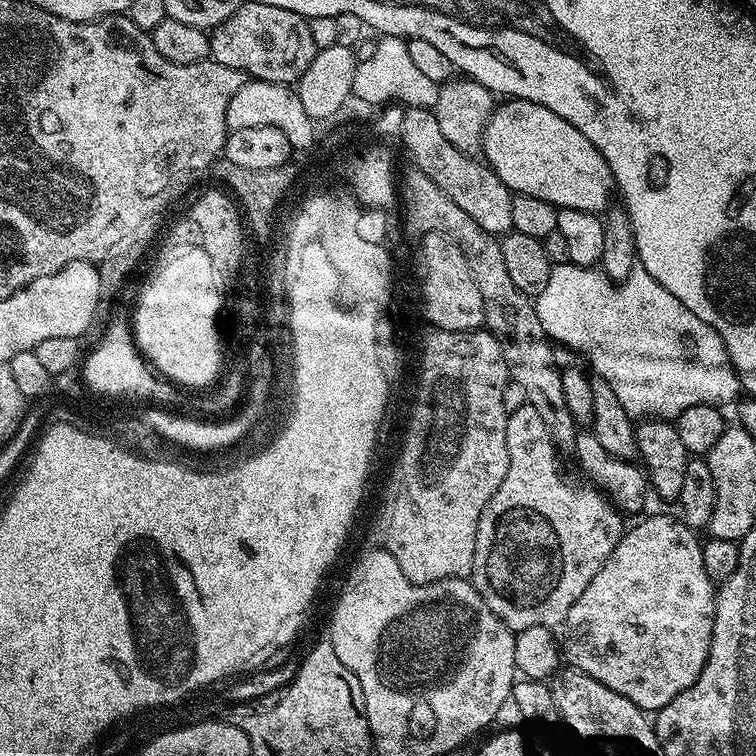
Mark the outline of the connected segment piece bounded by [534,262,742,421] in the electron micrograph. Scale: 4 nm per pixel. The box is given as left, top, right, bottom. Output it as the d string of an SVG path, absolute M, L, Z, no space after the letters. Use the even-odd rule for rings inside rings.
M571 262L557 264L553 267L545 289L542 290L542 294L535 297L534 303L539 321L542 322L543 330L549 339L557 345L565 344L566 347L581 352L592 363L591 371L595 375L606 378L606 382L610 382L610 387L614 389L614 395L617 396L618 402L622 402L622 410L626 410L626 414L630 417L675 421L676 417L682 414L682 410L690 410L690 406L699 404L725 406L724 404L730 403L732 399L735 401L741 395L740 377L736 367L732 365L726 354L726 346L719 334L710 326L706 326L706 322L702 322L702 318L698 318L698 314L690 314L690 310L686 310L686 306L682 306L682 302L678 302L678 298L674 298L674 294L670 294L670 290L666 290L666 286L658 286L658 282L654 282L654 278L650 278L650 274L646 274L646 270L642 267L633 268L632 273L626 279L615 284L600 271L599 267L583 268Z

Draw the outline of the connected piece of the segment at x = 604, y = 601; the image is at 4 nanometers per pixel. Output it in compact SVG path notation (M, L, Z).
M675 515L672 516L648 516L645 520L638 521L633 528L631 525L618 542L618 546L612 549L606 558L602 570L598 570L598 574L594 574L594 578L590 578L590 586L586 586L586 590L582 590L578 602L574 602L574 606L570 606L568 616L562 625L562 631L565 632L565 636L562 636L563 659L571 667L590 674L590 678L598 678L598 682L602 682L602 686L610 686L610 690L614 690L614 694L622 694L622 698L630 698L630 702L634 702L634 706L644 709L649 714L655 714L667 706L674 697L686 691L702 674L704 663L708 661L708 651L716 617L718 588L710 578L710 574L706 574L706 566L702 566L701 537L696 537L699 535L683 520Z

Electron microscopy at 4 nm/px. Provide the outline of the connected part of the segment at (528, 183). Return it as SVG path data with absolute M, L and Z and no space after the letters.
M515 98L505 99L503 103L493 111L484 128L482 156L484 154L483 159L492 172L502 178L508 191L530 198L542 198L542 202L550 202L557 210L577 208L583 212L603 213L609 207L608 199L614 196L612 175L610 166L606 166L606 158L602 158L600 151L590 146L586 134L582 134L582 130L574 130L566 118L558 118L554 110L546 110L546 106L541 104Z

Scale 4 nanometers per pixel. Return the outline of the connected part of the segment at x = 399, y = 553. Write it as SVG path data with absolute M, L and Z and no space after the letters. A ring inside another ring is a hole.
M487 330L475 332L456 332L440 334L436 332L427 338L427 356L424 364L424 387L420 391L419 407L416 407L415 420L412 420L412 432L409 432L407 448L404 448L399 467L392 476L391 491L388 491L387 507L384 512L384 524L387 525L389 548L395 552L400 567L404 568L406 578L412 584L429 584L446 578L459 580L471 577L474 566L474 538L478 538L478 518L482 518L482 510L490 498L494 498L494 490L502 486L502 478L506 478L510 466L510 454L506 454L506 422L510 411L509 405L504 405L504 391L510 388L508 363L502 354L502 346L498 346L492 333Z

